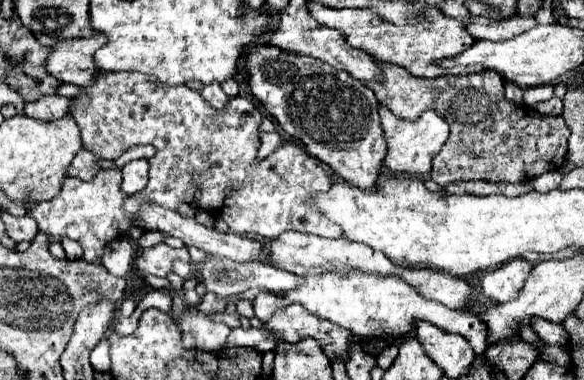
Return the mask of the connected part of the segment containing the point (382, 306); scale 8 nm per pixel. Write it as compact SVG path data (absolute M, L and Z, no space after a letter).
M330 269L322 275L310 275L304 277L304 283L296 289L286 291L284 295L274 295L270 291L262 291L254 299L254 313L262 323L268 323L270 317L292 303L300 303L306 311L310 311L316 317L322 317L326 321L332 321L334 325L348 329L350 333L358 337L374 337L374 335L390 335L398 337L400 333L410 333L410 329L416 325L416 321L428 321L448 333L458 333L468 339L476 355L482 355L486 345L486 325L472 315L462 313L460 309L450 309L438 301L430 301L416 293L412 285L402 281L396 275L374 275L364 273L360 269L350 271L338 271Z

